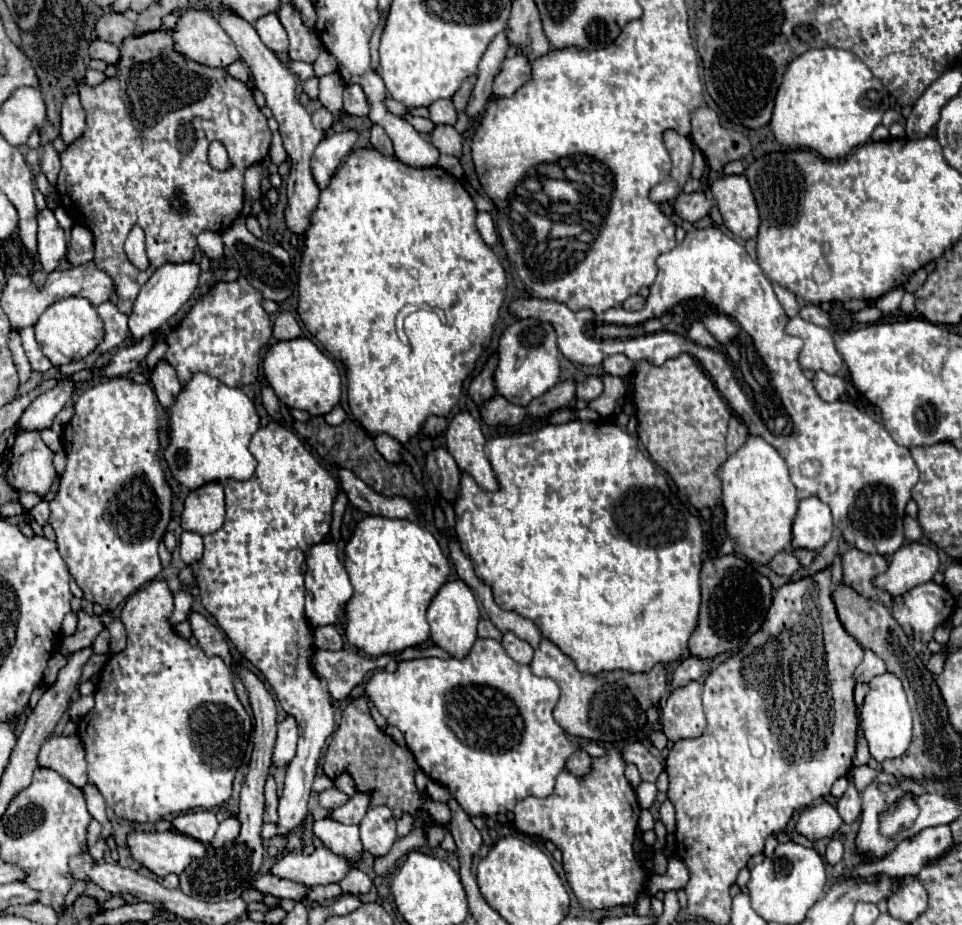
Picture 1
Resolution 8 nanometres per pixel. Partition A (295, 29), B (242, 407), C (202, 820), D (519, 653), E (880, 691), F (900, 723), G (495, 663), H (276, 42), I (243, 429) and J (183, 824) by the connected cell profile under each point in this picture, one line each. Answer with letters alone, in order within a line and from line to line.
A
B I
C J
D
E F
G
H

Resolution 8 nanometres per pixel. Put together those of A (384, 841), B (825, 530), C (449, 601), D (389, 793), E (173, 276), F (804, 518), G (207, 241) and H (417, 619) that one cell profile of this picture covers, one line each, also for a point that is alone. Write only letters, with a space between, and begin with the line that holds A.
A
B F
C
D
E
G
H

